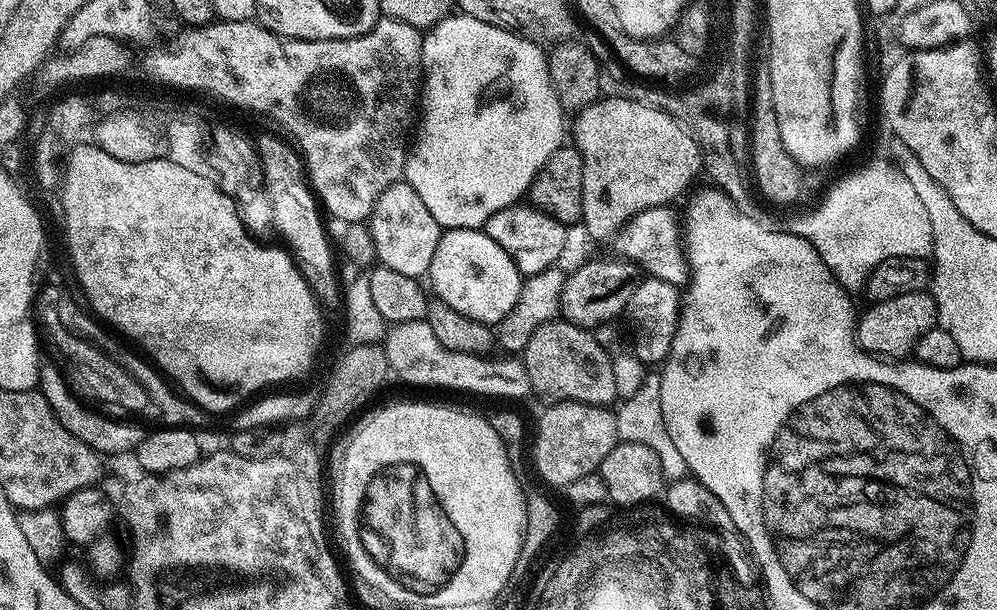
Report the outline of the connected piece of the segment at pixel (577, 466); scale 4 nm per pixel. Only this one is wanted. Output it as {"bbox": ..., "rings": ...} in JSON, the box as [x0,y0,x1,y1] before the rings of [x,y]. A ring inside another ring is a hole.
{"bbox":[536,400,618,486],"rings":[[[574,400],[549,403],[544,409],[536,424],[537,474],[548,484],[563,486],[574,482],[574,478],[582,478],[582,474],[597,471],[618,442],[615,411]]]}

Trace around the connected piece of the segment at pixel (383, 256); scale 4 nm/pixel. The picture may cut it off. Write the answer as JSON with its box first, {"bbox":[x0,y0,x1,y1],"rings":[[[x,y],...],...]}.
{"bbox":[366,178,442,277],"rings":[[[403,178],[386,186],[386,190],[382,190],[378,200],[374,202],[372,214],[366,223],[374,238],[376,259],[383,267],[398,270],[398,274],[427,277],[430,258],[434,258],[442,229],[434,214],[430,214],[426,202],[418,198],[418,190],[414,190],[414,186],[410,186]]]}

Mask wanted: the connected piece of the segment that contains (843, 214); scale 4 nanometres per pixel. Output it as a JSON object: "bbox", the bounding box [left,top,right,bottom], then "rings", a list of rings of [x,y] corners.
{"bbox":[790,160,932,294],"rings":[[[876,160],[838,181],[813,212],[790,224],[791,231],[806,237],[818,250],[822,262],[850,294],[865,287],[868,276],[883,259],[927,257],[932,250],[932,227],[930,218],[926,218],[926,206],[922,206],[914,186],[906,182],[903,171],[884,160]]]}

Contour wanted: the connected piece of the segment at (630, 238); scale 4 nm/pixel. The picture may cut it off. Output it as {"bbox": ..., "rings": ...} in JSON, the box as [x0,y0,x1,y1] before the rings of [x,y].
{"bbox":[614,206,690,286],"rings":[[[661,206],[647,208],[637,216],[632,216],[621,225],[614,236],[616,248],[621,257],[629,264],[636,265],[645,277],[653,276],[662,282],[670,282],[677,286],[685,285],[690,275],[686,254],[682,249],[682,230],[678,218],[669,211],[670,208]]]}

